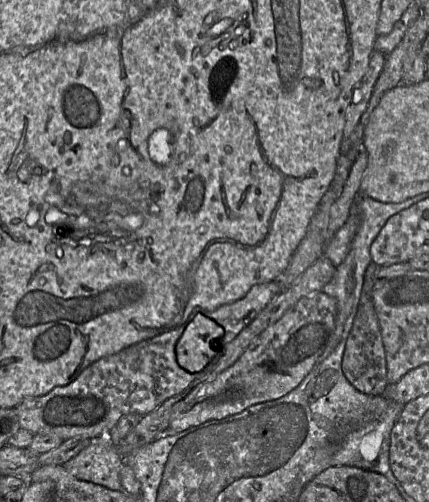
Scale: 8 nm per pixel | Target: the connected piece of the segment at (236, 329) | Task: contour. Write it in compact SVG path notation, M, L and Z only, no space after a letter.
M274 280L253 286L242 299L239 299L230 304L222 305L216 310L200 310L200 313L202 313L202 315L216 321L225 330L223 337L223 348L221 348L221 351L218 356L222 355L225 347L230 342L232 342L238 336L238 334L247 325L249 325L257 317L257 315L270 303L270 301L282 290L283 287L280 281Z

